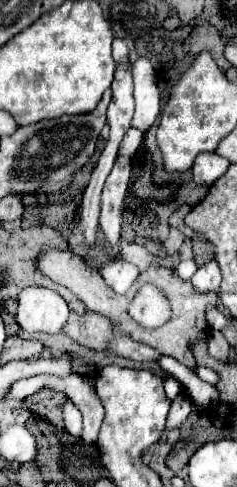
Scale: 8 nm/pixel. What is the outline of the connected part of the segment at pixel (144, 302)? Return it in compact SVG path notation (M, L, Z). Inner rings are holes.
M141 284L129 306L129 316L143 328L157 328L165 324L171 316L165 292L153 284Z

